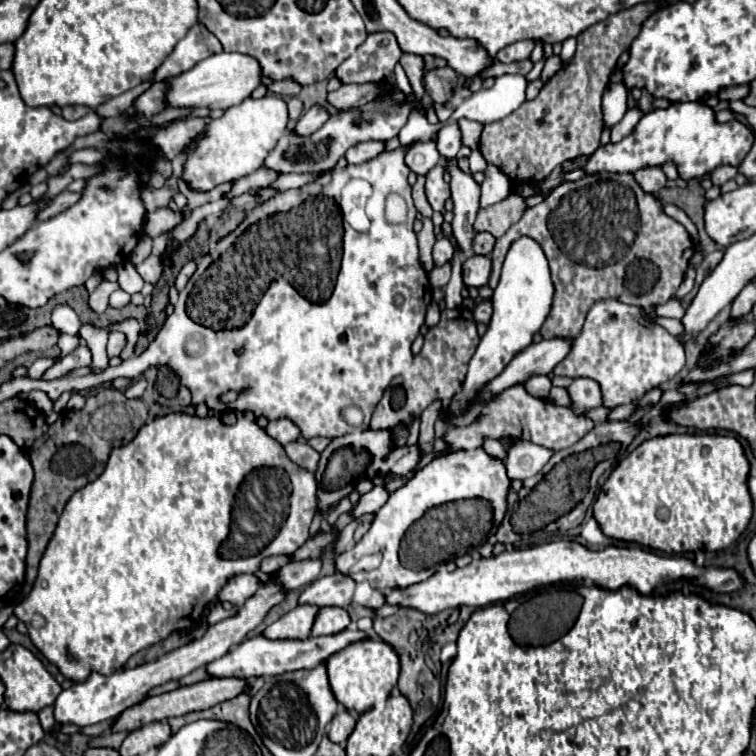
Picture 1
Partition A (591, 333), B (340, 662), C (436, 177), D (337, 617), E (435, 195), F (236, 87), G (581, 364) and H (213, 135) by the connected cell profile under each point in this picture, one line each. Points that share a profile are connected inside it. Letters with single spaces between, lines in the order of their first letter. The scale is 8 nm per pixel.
A G
B
C E
D
F
H

